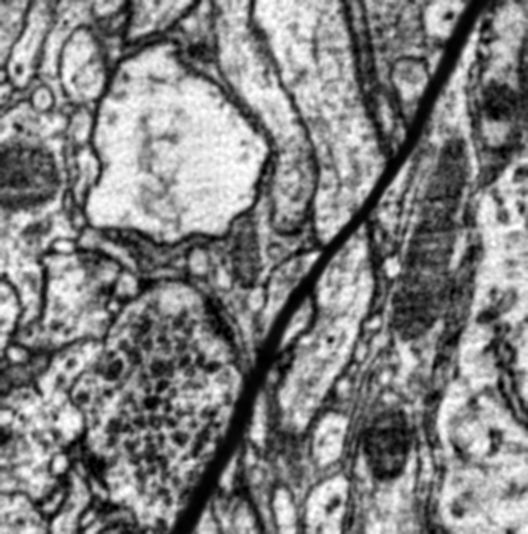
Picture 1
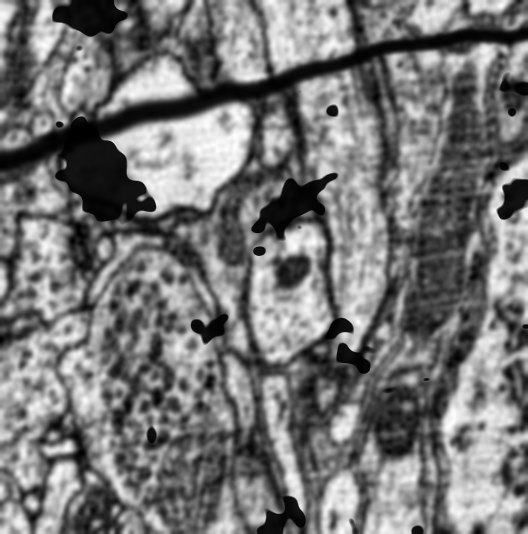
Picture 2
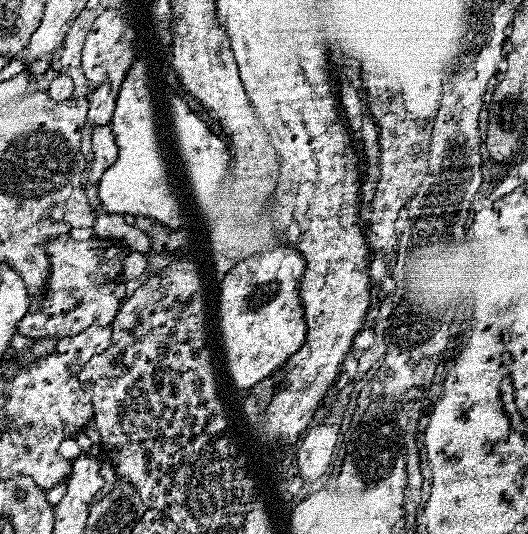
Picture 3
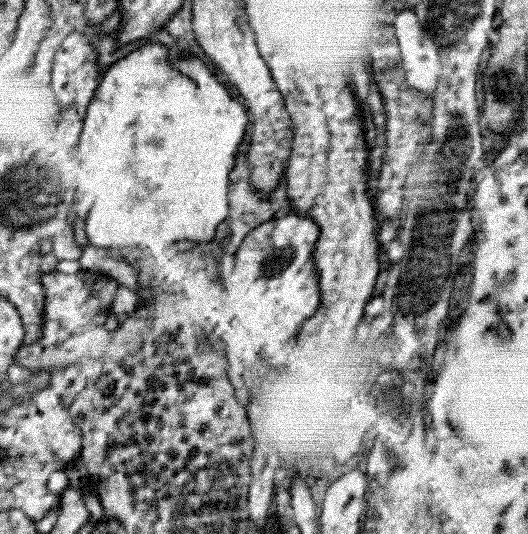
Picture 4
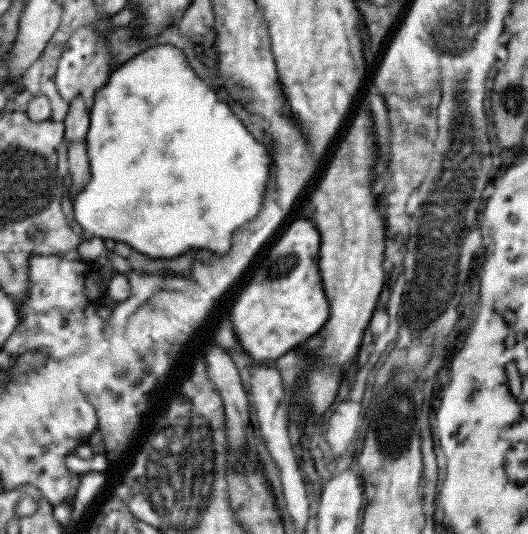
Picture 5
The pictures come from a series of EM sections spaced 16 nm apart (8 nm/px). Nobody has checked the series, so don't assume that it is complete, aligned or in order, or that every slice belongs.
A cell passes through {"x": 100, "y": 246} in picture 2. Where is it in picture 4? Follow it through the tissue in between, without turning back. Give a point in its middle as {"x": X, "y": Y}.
{"x": 125, "y": 302}

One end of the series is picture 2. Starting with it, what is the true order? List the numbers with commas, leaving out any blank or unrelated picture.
2, 5, 3, 4, 1

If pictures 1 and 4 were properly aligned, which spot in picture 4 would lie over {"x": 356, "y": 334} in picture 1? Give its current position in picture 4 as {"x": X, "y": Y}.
{"x": 358, "y": 316}

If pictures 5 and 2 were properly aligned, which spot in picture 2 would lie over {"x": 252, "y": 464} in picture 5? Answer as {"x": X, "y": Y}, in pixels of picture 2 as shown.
{"x": 257, "y": 466}

